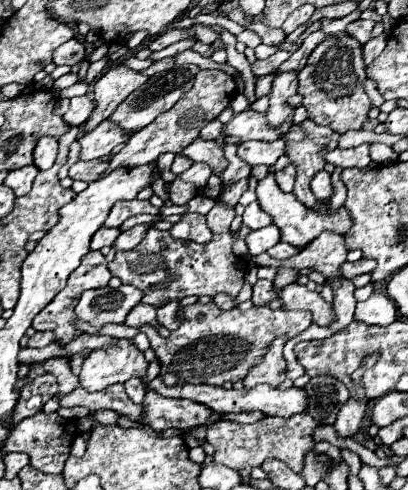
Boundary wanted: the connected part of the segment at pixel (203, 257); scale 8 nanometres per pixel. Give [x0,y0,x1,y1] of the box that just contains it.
[108,202,248,306]

